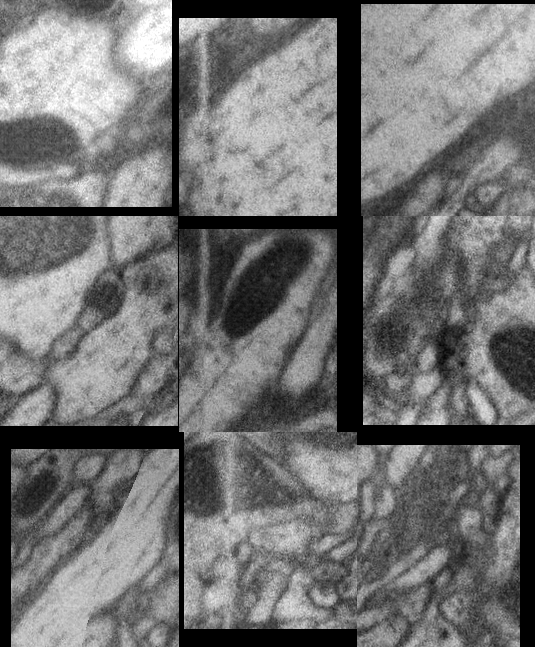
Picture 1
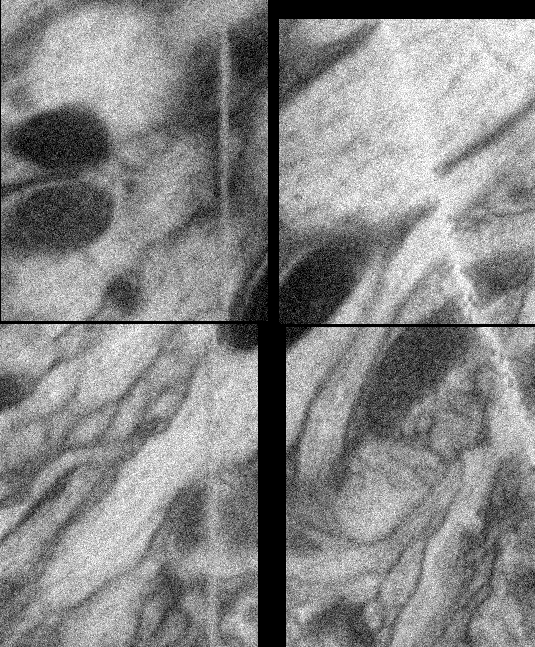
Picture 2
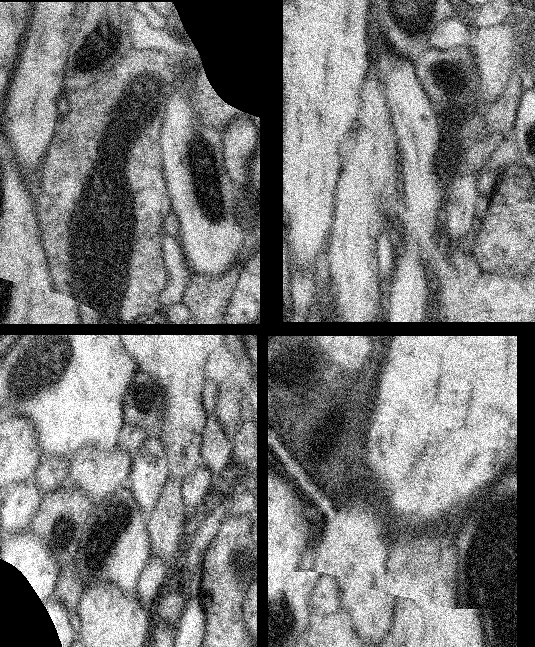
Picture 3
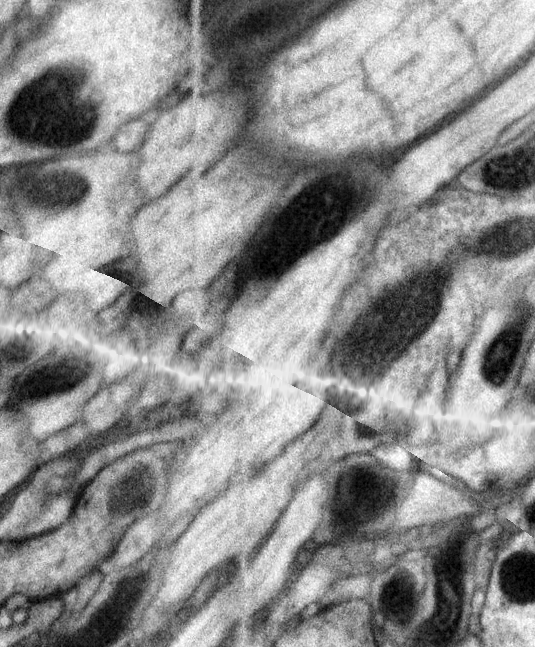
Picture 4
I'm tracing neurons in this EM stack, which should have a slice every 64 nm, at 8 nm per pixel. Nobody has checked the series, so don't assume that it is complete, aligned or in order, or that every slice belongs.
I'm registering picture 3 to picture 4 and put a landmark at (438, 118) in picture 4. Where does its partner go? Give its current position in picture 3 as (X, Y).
(12, 48)

